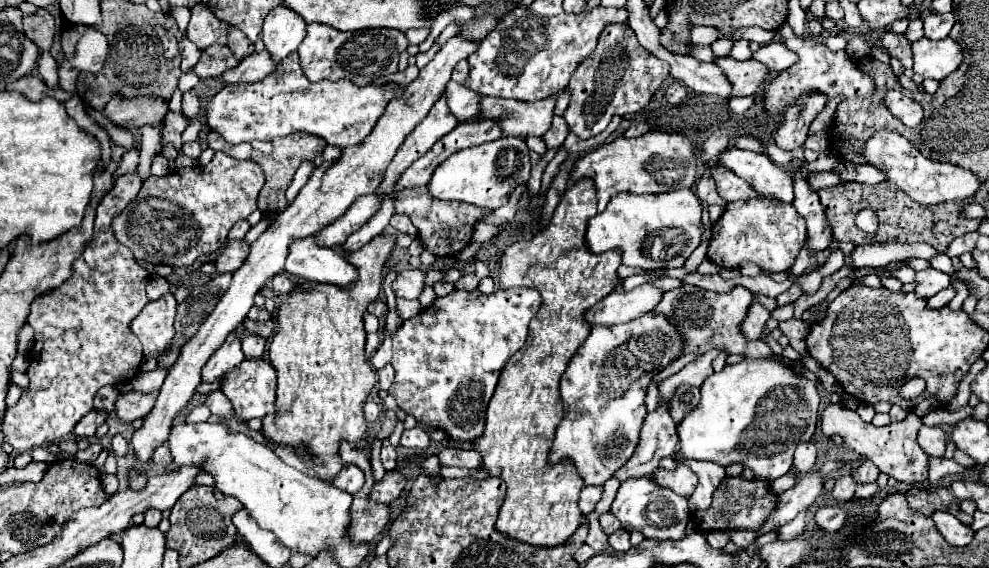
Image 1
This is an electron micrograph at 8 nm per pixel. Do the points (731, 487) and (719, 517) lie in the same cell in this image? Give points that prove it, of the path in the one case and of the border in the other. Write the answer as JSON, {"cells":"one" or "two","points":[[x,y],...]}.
{"cells":"one","points":[[730,502]]}

